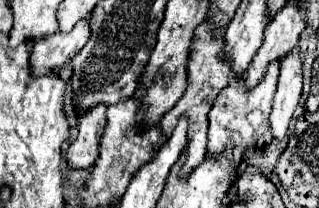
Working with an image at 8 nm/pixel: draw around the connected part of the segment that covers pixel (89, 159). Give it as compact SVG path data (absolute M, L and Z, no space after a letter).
M104 103L100 107L92 107L92 111L84 111L78 123L78 137L72 141L68 149L68 163L72 167L92 167L100 155L100 135L104 133L106 123Z

